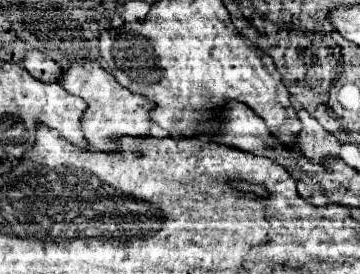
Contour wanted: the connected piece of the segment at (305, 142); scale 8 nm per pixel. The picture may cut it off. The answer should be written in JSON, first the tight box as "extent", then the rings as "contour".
{"extent":[298,109,340,163],"contour":[[[298,109],[298,119],[304,123],[302,133],[298,135],[298,149],[314,163],[324,163],[324,157],[340,155],[340,141],[328,133],[306,109]]]}

